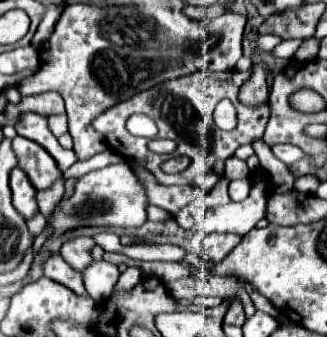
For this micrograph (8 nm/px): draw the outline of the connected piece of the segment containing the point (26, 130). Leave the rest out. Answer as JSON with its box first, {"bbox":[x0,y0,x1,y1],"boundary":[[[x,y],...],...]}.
{"bbox":[16,112,58,152],"boundary":[[[22,112],[16,116],[16,132],[28,140],[38,142],[48,152],[48,142],[58,142],[48,130],[48,118],[36,112]]]}

